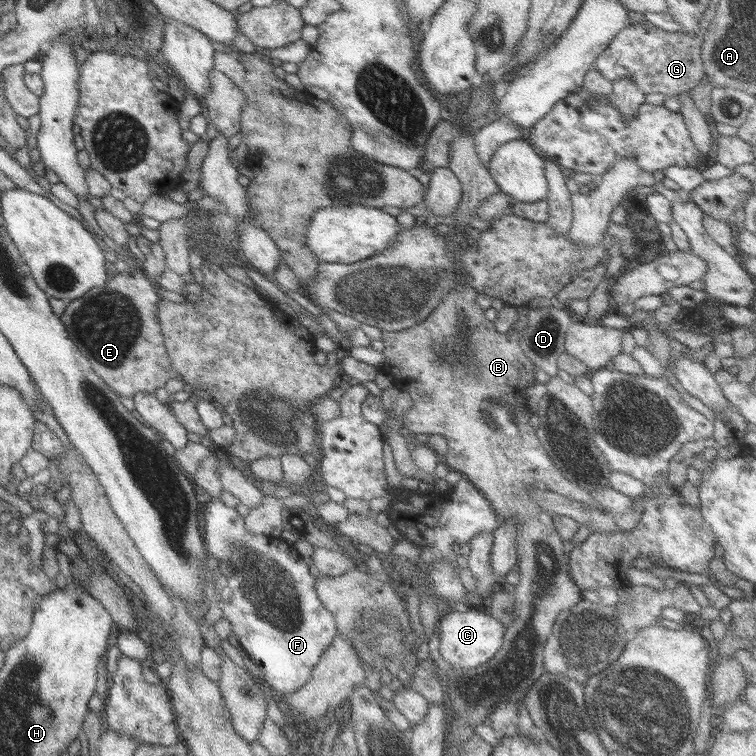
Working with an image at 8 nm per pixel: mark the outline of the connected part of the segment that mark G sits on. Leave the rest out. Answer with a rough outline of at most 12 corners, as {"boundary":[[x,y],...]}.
{"boundary":[[649,21],[619,30],[591,70],[643,95],[688,93],[703,38]]}

